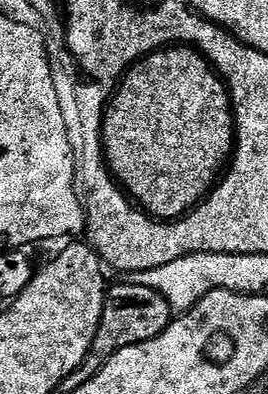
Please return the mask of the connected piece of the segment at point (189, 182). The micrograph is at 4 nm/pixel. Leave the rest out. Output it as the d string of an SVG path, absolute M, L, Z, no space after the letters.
M163 47L155 52L146 54L142 60L134 62L126 70L121 80L117 82L112 96L114 98L107 103L106 114L102 117L102 125L100 124L100 140L102 142L104 164L110 170L111 177L125 190L130 200L139 209L149 213L151 217L164 221L173 221L177 218L185 217L214 188L216 178L223 172L224 166L232 156L234 147L234 114L230 103L230 95L222 78L218 76L210 62L193 48Z

